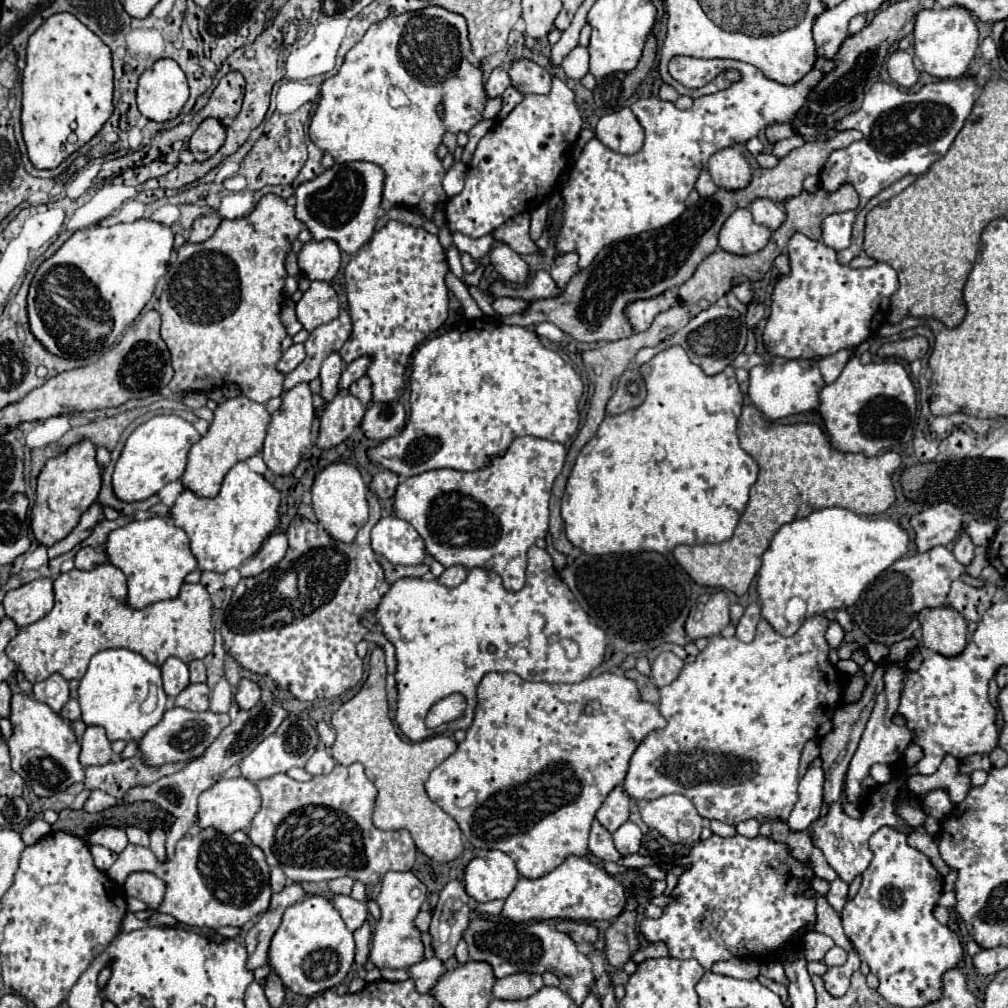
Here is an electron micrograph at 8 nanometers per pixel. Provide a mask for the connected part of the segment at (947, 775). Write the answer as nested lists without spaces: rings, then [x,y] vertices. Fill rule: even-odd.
[[[945,757],[937,773],[933,775],[915,775],[909,779],[909,787],[945,787],[949,795],[953,795],[953,803],[961,803],[971,789],[971,777],[959,771],[959,761],[953,757]]]

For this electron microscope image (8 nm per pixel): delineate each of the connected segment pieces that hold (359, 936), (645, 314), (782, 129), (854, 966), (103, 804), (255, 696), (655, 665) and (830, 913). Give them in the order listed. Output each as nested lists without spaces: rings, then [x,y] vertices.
[[[365,921],[355,933],[355,945],[357,945],[357,953],[355,953],[355,961],[357,965],[365,965],[367,955],[369,955],[369,943],[371,943],[371,925],[369,921]]]
[[[665,291],[665,295],[659,295],[657,299],[645,299],[645,301],[637,301],[631,303],[625,313],[629,317],[629,321],[633,323],[633,331],[645,331],[649,327],[649,323],[653,321],[653,317],[665,309],[669,309],[675,303],[675,293],[673,291]]]
[[[773,123],[765,129],[765,135],[771,143],[777,143],[777,141],[793,135],[793,123]]]
[[[851,951],[845,965],[841,965],[841,967],[827,967],[827,973],[821,975],[821,979],[823,979],[825,989],[829,991],[829,995],[843,997],[847,993],[847,989],[849,989],[849,979],[859,969],[859,965],[861,965],[861,961],[859,961],[857,953]]]
[[[91,791],[89,799],[85,801],[85,811],[87,813],[99,813],[99,811],[109,809],[113,805],[117,805],[117,799],[111,797],[109,793],[105,793],[105,791]]]
[[[241,679],[237,685],[235,703],[239,705],[239,709],[251,709],[253,705],[257,705],[259,703],[259,685],[249,679]]]
[[[663,651],[651,663],[651,679],[655,681],[657,687],[665,687],[679,675],[679,671],[683,669],[683,663],[685,661],[679,659],[673,651]]]
[[[813,891],[813,895],[817,897],[817,923],[815,923],[813,929],[819,931],[819,933],[829,935],[835,941],[835,945],[839,945],[841,949],[851,951],[853,945],[851,945],[851,941],[843,933],[841,917],[837,915],[837,911],[833,911],[833,907],[827,903],[825,897],[819,897],[815,891]]]

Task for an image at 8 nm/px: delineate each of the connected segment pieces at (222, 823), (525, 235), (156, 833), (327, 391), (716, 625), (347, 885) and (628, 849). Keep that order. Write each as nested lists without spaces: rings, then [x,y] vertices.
[[[221,777],[213,787],[199,795],[199,823],[203,829],[213,827],[225,835],[231,835],[233,831],[249,829],[257,807],[261,807],[261,795],[257,795],[255,783],[251,783],[245,777]]]
[[[529,213],[515,215],[513,219],[505,221],[497,231],[493,231],[493,237],[507,243],[509,247],[513,247],[513,251],[517,251],[519,255],[535,253],[537,247],[529,239],[529,219],[531,219]]]
[[[152,829],[150,832],[150,849],[155,857],[163,863],[167,859],[167,851],[165,851],[165,830]]]
[[[333,351],[321,365],[321,373],[319,373],[319,379],[321,379],[321,397],[325,399],[325,403],[329,403],[339,391],[337,391],[337,383],[339,383],[339,377],[341,377],[341,371],[343,371],[343,361],[339,357],[337,351]]]
[[[717,591],[717,593],[711,593],[709,599],[705,601],[701,619],[693,619],[693,613],[689,615],[689,619],[685,623],[685,631],[687,631],[689,639],[693,639],[693,641],[699,637],[713,637],[713,635],[719,635],[721,629],[727,627],[729,621],[731,621],[729,599],[723,591]]]
[[[341,877],[341,879],[333,879],[329,881],[329,889],[331,893],[341,893],[341,895],[351,895],[351,887],[353,887],[353,879],[349,877]]]
[[[627,821],[613,833],[613,841],[615,841],[615,849],[623,857],[625,855],[633,855],[641,847],[641,829],[635,823]]]

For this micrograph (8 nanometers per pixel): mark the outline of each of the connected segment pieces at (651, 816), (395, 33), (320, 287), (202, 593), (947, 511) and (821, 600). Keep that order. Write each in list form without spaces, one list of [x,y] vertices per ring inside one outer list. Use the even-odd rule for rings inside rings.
[[[663,795],[647,801],[639,809],[647,827],[657,829],[673,843],[697,843],[703,819],[685,795]]]
[[[427,7],[383,19],[371,25],[363,39],[347,51],[339,73],[323,81],[321,101],[309,127],[309,139],[339,165],[351,161],[369,161],[379,165],[385,173],[383,211],[389,211],[393,205],[409,205],[417,207],[427,219],[431,219],[435,205],[447,199],[441,187],[445,169],[437,157],[437,147],[441,145],[445,131],[469,131],[481,121],[481,111],[487,103],[481,77],[483,73],[477,65],[469,63],[469,39],[465,19],[461,19],[461,15],[453,15],[441,7]],[[439,101],[445,105],[443,119],[435,111]]]
[[[313,281],[297,303],[297,321],[307,331],[313,331],[323,323],[333,321],[337,315],[339,315],[339,299],[329,283]]]
[[[103,563],[91,571],[71,569],[61,573],[53,581],[53,589],[53,609],[43,619],[21,627],[7,647],[7,655],[19,665],[29,683],[45,681],[53,673],[61,673],[67,681],[81,679],[87,671],[89,659],[97,651],[111,647],[139,653],[157,667],[161,667],[167,657],[191,663],[203,659],[213,649],[213,603],[201,583],[185,583],[175,599],[133,609],[127,603],[123,571],[111,563]]]
[[[939,503],[911,517],[911,525],[919,551],[929,551],[935,545],[949,545],[963,529],[963,517],[955,505]]]
[[[831,507],[831,509],[819,509],[813,511],[809,517],[795,519],[793,523],[783,525],[773,541],[771,547],[763,553],[763,565],[759,569],[759,583],[757,583],[757,593],[761,601],[761,615],[773,625],[773,629],[781,635],[793,635],[803,624],[804,620],[797,625],[789,623],[785,616],[788,602],[797,597],[803,600],[807,606],[805,619],[829,609],[845,609],[851,607],[861,591],[887,567],[891,567],[897,559],[905,557],[909,551],[909,533],[891,519],[871,519],[857,515],[853,511],[841,509],[841,507]]]

